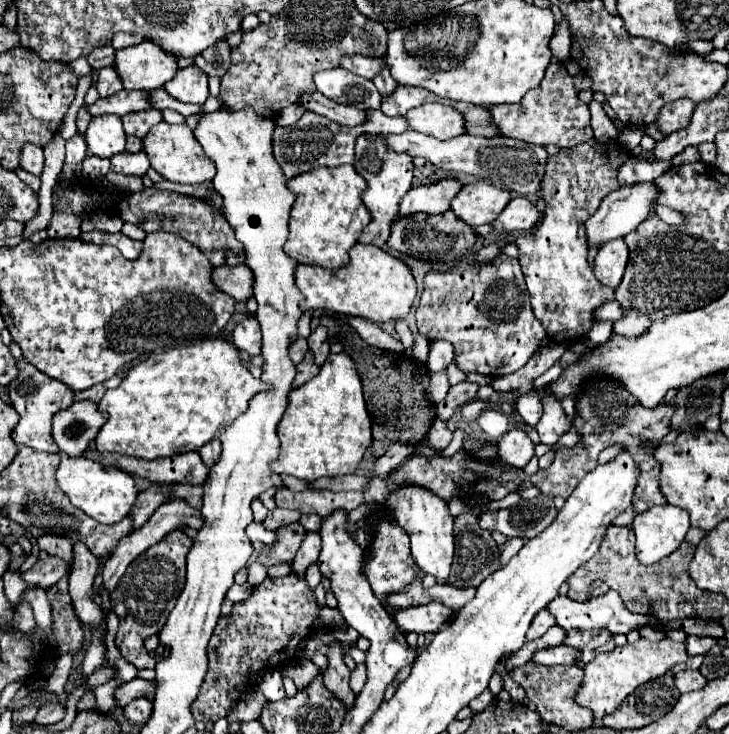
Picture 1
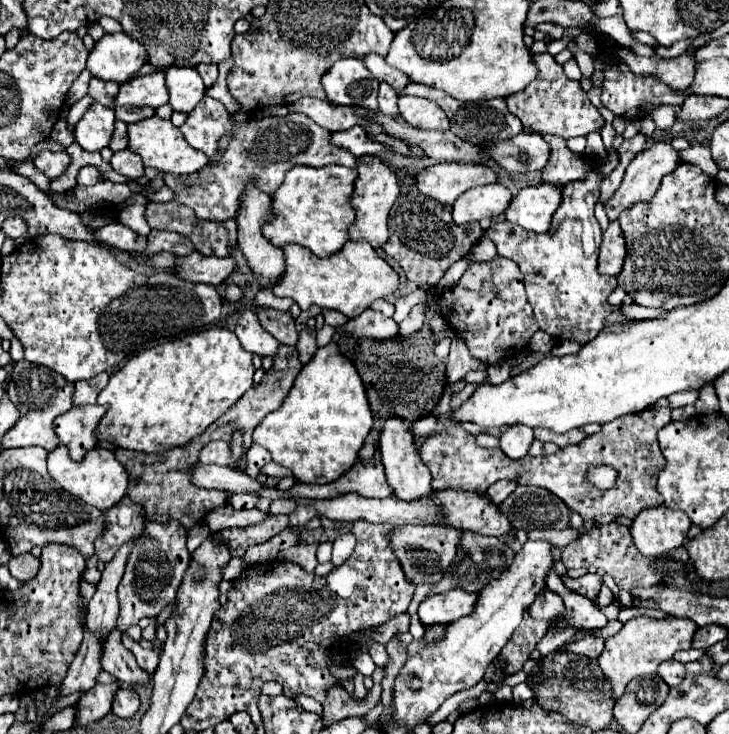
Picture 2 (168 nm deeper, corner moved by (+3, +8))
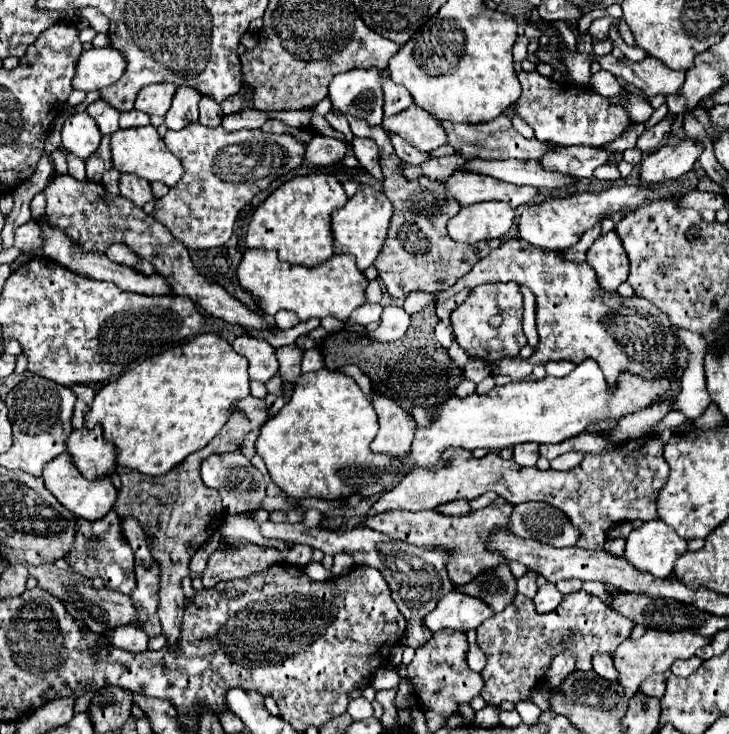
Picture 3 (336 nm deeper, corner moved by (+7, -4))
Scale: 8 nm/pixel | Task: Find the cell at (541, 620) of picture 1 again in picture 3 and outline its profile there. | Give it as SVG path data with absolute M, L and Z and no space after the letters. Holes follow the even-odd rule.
M547 582L545 586L541 586L541 588L537 590L537 594L535 594L535 598L533 598L535 610L537 610L539 614L547 614L547 612L551 612L551 610L555 610L555 608L559 606L561 598L563 598L563 596L557 592L557 588L555 588L551 582Z

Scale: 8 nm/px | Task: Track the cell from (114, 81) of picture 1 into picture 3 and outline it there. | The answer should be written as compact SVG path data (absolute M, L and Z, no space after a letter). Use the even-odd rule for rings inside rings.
M95 100L87 106L87 114L97 122L103 134L113 134L119 130L119 110L105 100Z

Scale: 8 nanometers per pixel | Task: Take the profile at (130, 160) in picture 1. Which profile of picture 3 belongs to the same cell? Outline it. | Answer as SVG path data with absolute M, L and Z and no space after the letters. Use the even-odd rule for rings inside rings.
M121 174L119 178L119 190L121 196L135 202L137 206L143 206L145 202L149 202L151 196L151 186L147 180L141 180L139 176L129 176L129 174Z

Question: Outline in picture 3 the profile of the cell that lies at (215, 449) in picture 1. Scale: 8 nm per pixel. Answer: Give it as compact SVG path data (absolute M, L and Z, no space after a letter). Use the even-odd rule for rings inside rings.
M213 454L201 464L201 478L209 488L219 490L221 502L227 514L241 514L241 512L251 512L259 506L259 502L265 496L265 486L267 480L265 476L241 454Z

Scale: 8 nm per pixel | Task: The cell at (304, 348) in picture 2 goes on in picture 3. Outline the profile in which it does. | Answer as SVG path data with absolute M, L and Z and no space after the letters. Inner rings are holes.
M297 344L281 346L275 350L279 360L279 374L285 382L295 382L301 376L301 358L303 350Z

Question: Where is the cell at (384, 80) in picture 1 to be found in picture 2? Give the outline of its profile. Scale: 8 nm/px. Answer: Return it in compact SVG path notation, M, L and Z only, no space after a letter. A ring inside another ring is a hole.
M381 82L381 86L379 86L379 110L385 116L391 116L391 118L399 116L399 110L397 110L397 94L385 82Z

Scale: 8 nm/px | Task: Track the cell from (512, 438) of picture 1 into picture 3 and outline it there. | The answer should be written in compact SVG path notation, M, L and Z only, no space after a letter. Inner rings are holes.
M529 442L529 444L517 444L513 448L513 460L519 466L535 466L539 458L539 444L537 442Z

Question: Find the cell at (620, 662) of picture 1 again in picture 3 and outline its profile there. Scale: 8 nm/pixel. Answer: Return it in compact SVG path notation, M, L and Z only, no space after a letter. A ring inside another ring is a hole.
M649 628L641 638L637 640L631 640L631 638L625 638L617 650L611 654L613 658L613 664L619 672L619 684L623 686L625 690L625 696L631 698L641 682L651 676L651 674L659 674L659 672L665 672L671 668L671 664L675 660L687 660L691 656L695 656L695 652L699 648L703 648L705 644L709 644L709 638L703 638L695 632L665 632L665 630L657 630L657 628Z

